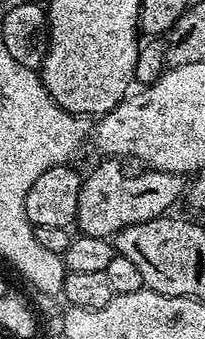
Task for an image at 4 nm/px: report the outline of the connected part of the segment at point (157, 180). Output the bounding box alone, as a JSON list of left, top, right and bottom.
[76,158,187,237]

